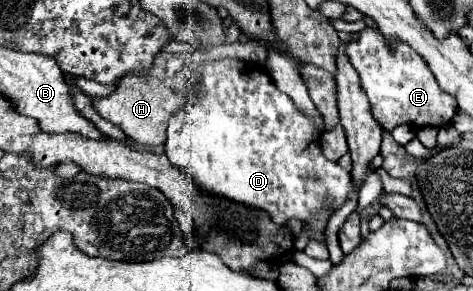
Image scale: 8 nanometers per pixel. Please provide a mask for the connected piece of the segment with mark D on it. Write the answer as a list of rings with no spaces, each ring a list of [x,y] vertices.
[[[240,59],[206,63],[202,69],[200,91],[200,101],[176,111],[174,119],[170,119],[164,145],[168,161],[182,169],[196,189],[240,205],[258,207],[266,211],[276,225],[284,225],[292,217],[306,221],[322,211],[326,203],[342,207],[350,193],[350,171],[322,155],[320,131],[294,107],[292,99],[272,83],[264,69]]]

